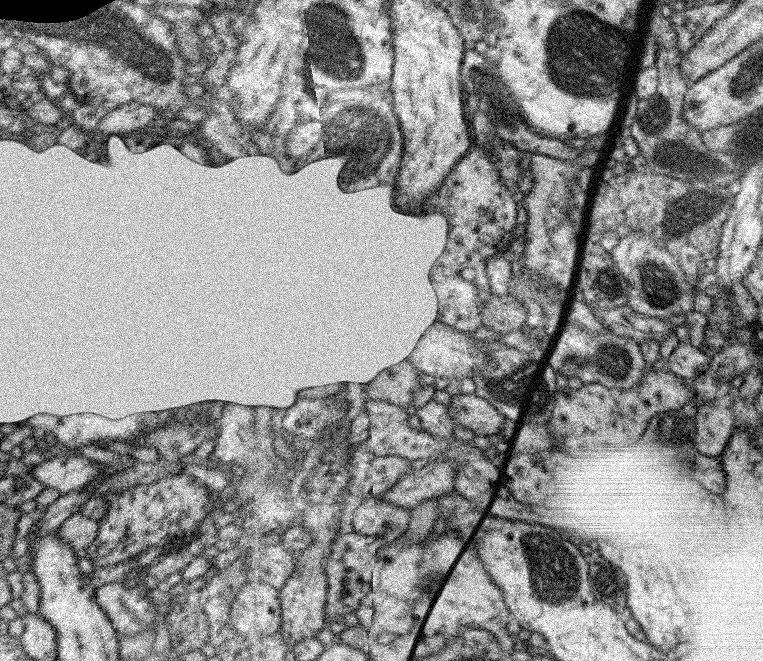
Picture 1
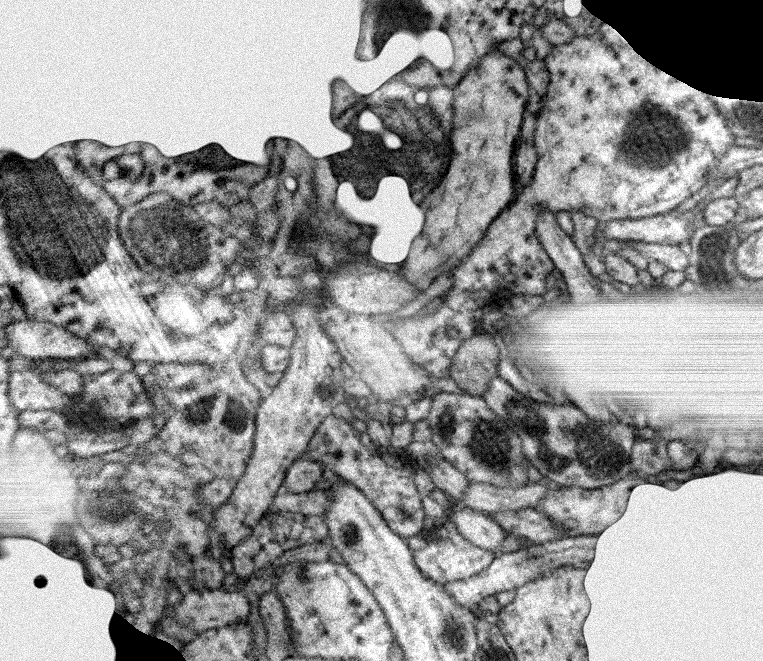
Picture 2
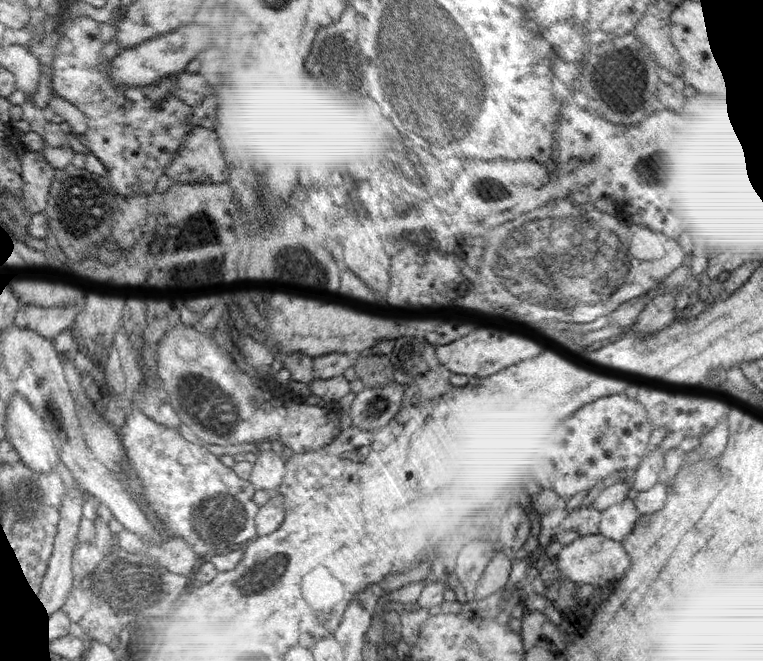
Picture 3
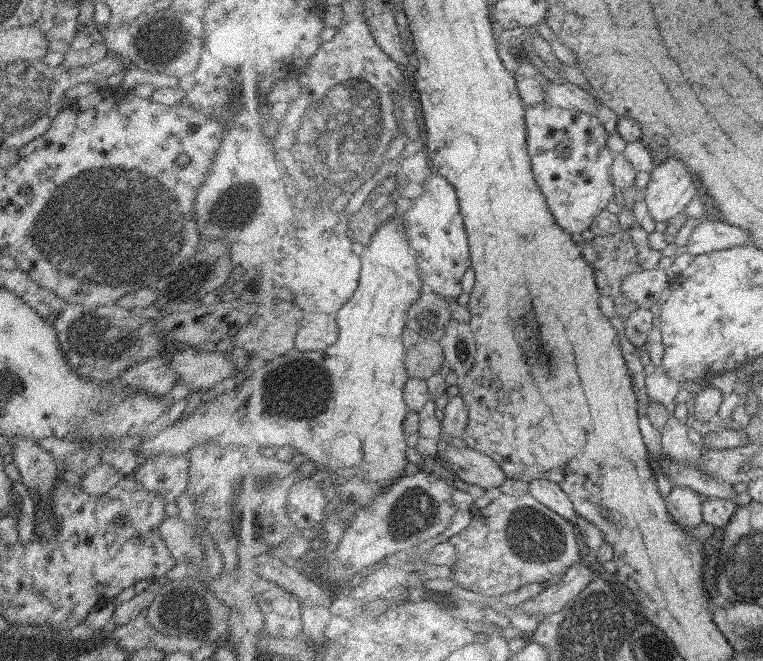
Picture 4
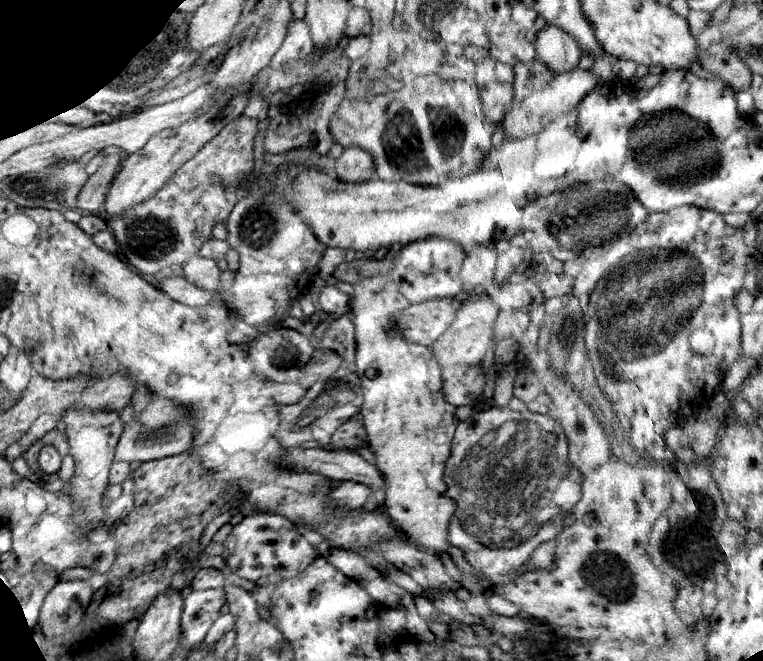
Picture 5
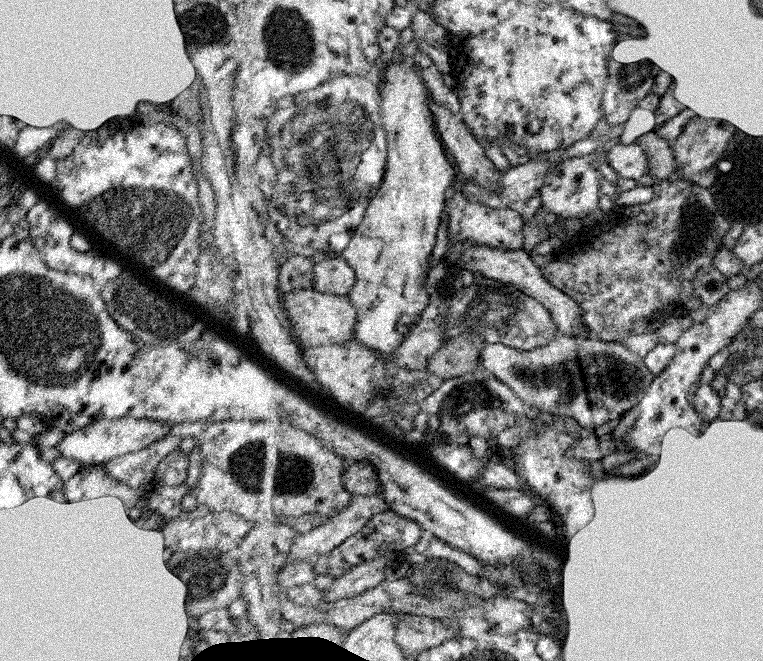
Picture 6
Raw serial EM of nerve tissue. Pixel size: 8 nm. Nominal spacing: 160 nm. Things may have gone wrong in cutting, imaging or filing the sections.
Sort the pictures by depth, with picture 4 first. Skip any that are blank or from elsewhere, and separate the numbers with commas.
4, 3, 5, 6, 2, 1

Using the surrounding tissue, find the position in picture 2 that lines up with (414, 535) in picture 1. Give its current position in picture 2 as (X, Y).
(331, 543)

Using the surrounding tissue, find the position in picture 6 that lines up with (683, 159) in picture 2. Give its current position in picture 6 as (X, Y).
(604, 69)

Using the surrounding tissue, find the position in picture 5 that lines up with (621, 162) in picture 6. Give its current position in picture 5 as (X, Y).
(218, 595)

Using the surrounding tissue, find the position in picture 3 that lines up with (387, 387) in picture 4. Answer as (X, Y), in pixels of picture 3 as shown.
(332, 335)

